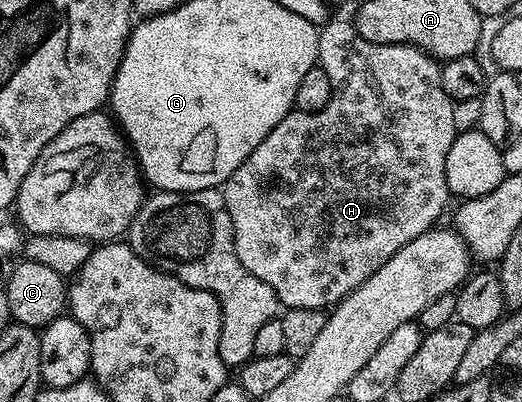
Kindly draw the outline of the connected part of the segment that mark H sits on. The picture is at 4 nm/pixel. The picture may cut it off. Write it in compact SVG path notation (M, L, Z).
M332 18L319 27L319 57L318 66L325 69L329 81L333 85L333 93L329 105L312 115L292 113L286 115L245 157L245 161L228 177L223 184L223 200L229 209L229 217L233 221L235 248L237 257L253 277L261 277L273 293L277 293L280 304L290 309L330 309L340 303L353 289L360 287L366 279L373 277L397 249L409 245L413 237L421 237L421 233L432 230L435 223L443 215L447 207L449 192L445 181L445 157L449 157L449 145L453 145L457 132L453 129L453 101L445 93L441 85L441 67L426 51L420 47L409 45L377 45L373 41L365 41L355 32L354 22Z

